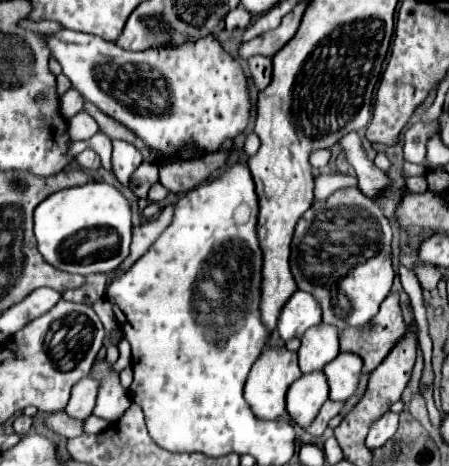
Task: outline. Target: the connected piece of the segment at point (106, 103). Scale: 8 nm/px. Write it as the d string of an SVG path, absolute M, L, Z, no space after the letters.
M74 30L56 32L46 40L52 56L62 64L62 72L70 78L72 86L84 96L84 100L92 102L106 116L114 118L138 136L158 156L158 166L166 160L178 158L188 148L198 156L214 154L226 140L236 138L248 126L252 102L246 72L240 60L228 54L214 36L204 36L196 42L186 40L180 46L148 48L142 52L128 52L118 48L114 42Z

